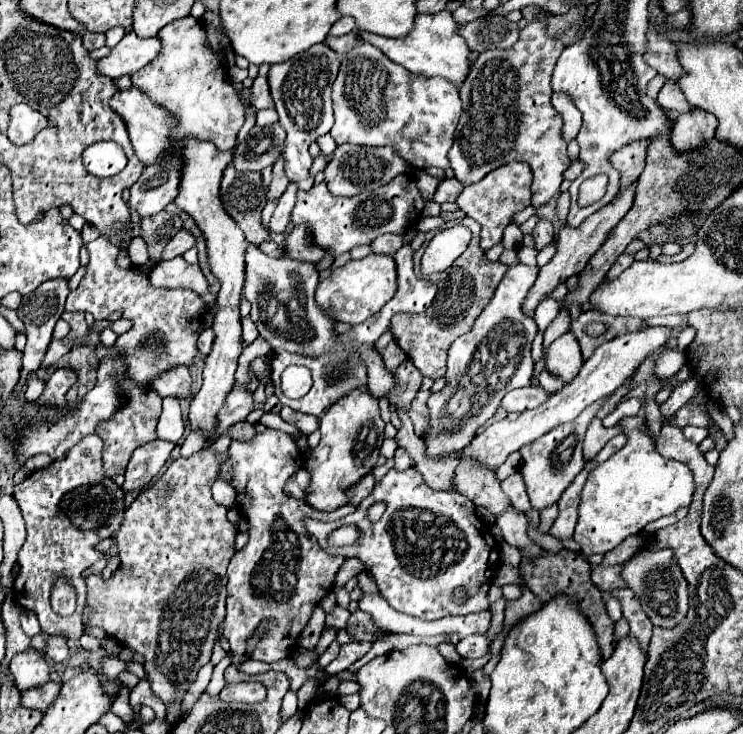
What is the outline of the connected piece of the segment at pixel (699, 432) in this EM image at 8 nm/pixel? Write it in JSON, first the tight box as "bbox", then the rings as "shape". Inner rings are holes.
{"bbox":[682,426,710,444],"shape":[[[686,426],[686,428],[682,428],[682,432],[684,432],[684,436],[690,440],[690,442],[694,442],[694,444],[700,444],[710,432],[708,432],[708,428],[696,428],[696,426]]]}

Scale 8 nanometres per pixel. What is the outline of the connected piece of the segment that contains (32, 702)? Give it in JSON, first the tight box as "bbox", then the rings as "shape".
{"bbox":[20,682,62,712],"shape":[[[46,682],[42,686],[24,690],[20,692],[20,704],[24,708],[46,712],[46,708],[54,702],[54,696],[58,696],[58,688],[62,688],[58,682]]]}

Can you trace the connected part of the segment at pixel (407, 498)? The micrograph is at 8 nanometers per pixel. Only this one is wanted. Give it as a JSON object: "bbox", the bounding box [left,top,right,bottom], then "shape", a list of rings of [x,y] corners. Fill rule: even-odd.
{"bbox":[306,468,500,620],"shape":[[[416,468],[398,472],[390,470],[380,484],[374,486],[374,492],[359,504],[356,512],[344,517],[344,520],[336,522],[318,522],[318,520],[306,520],[308,532],[314,534],[320,542],[320,546],[328,552],[328,536],[342,524],[353,524],[360,532],[360,542],[344,548],[336,548],[338,554],[344,554],[346,558],[360,558],[368,566],[370,576],[376,580],[382,596],[388,600],[388,604],[404,614],[422,618],[422,620],[438,620],[444,616],[464,616],[468,614],[468,606],[458,606],[452,602],[452,592],[458,586],[464,586],[468,590],[468,598],[474,600],[474,612],[488,610],[488,590],[492,584],[492,578],[498,572],[498,562],[500,562],[500,550],[498,542],[492,536],[492,532],[478,520],[476,516],[476,506],[470,504],[470,500],[458,492],[436,492],[426,486],[422,474]],[[374,502],[384,502],[386,512],[378,522],[372,524],[367,518],[367,510]]]}

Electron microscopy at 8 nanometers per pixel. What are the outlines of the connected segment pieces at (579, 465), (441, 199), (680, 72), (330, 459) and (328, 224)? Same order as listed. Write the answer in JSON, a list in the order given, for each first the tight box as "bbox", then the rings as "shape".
[{"bbox":[520,400,604,510],"shape":[[[604,400],[592,404],[590,408],[586,408],[578,418],[574,418],[568,424],[562,424],[558,428],[552,428],[550,432],[546,432],[546,436],[526,444],[520,448],[522,454],[522,466],[520,466],[520,474],[524,478],[526,484],[526,492],[530,498],[530,504],[534,510],[544,510],[552,504],[558,502],[558,498],[562,496],[562,492],[570,486],[570,482],[580,474],[580,470],[584,468],[584,456],[582,456],[582,440],[586,434],[586,428],[590,424],[590,420],[596,416],[598,408],[602,406]]]},{"bbox":[434,178,462,204],"shape":[[[446,178],[446,180],[442,180],[442,184],[438,186],[434,200],[436,200],[438,204],[444,204],[444,202],[456,202],[456,198],[458,198],[460,192],[462,192],[462,184],[458,184],[456,178],[452,178],[452,180]]]},{"bbox":[646,28,684,82],"shape":[[[654,28],[648,30],[648,52],[646,62],[664,78],[676,82],[684,76],[684,68],[678,62],[678,48],[662,38]]]},{"bbox":[304,388,384,512],"shape":[[[364,388],[350,392],[342,400],[334,402],[324,414],[320,420],[320,434],[320,444],[310,450],[308,460],[304,462],[304,468],[310,472],[310,484],[304,490],[308,496],[304,502],[318,512],[330,512],[348,504],[346,492],[376,466],[380,446],[384,442],[384,420],[380,418],[378,400]]]},{"bbox":[292,174,424,256],"shape":[[[400,174],[390,184],[374,190],[362,192],[352,198],[332,196],[326,182],[314,184],[310,190],[298,190],[296,206],[292,210],[292,222],[306,222],[314,242],[324,250],[334,250],[336,256],[352,250],[360,244],[372,244],[382,234],[404,234],[422,216],[424,200],[418,192],[416,180],[412,176]]]}]

